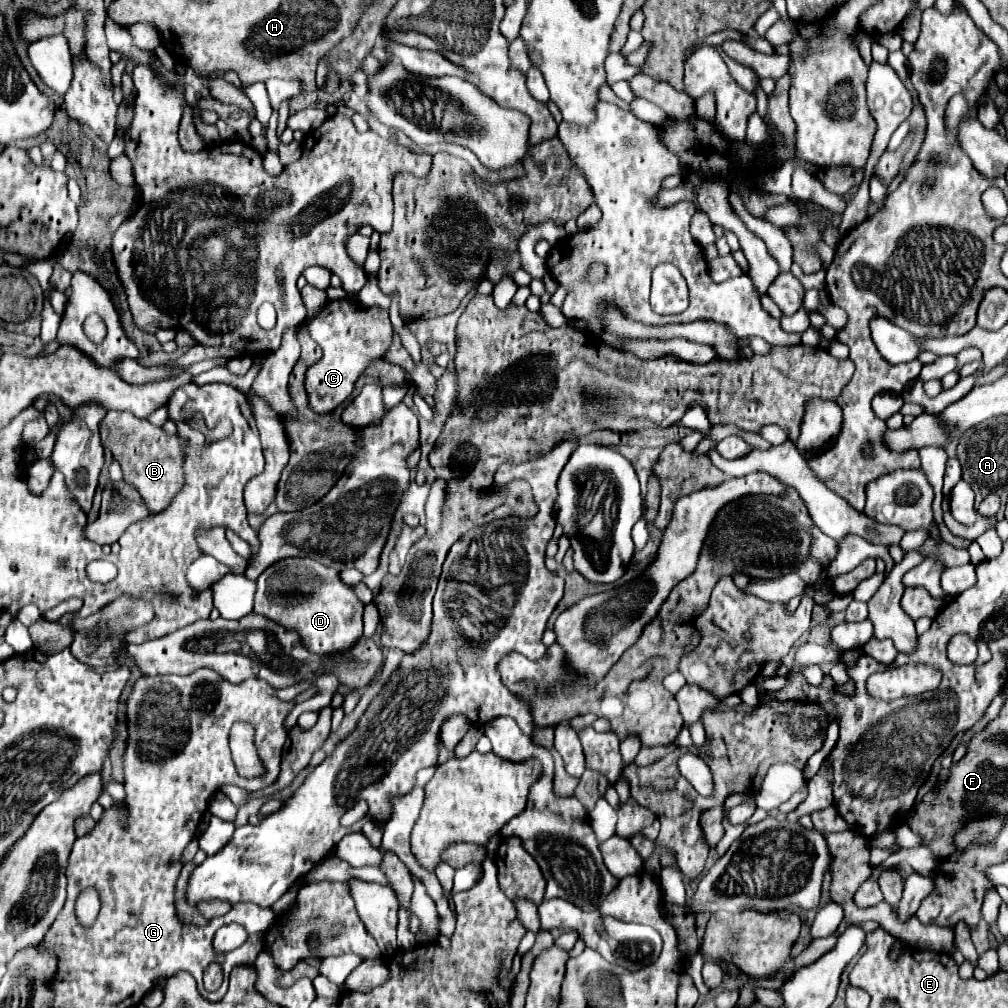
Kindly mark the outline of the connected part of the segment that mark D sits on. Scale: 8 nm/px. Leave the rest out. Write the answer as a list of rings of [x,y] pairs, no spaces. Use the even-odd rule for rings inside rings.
[[[290,559],[290,563],[288,561],[278,563],[278,567],[280,565],[290,567],[290,573],[306,575],[306,579],[316,577],[320,581],[320,585],[312,593],[308,593],[308,599],[300,599],[296,603],[278,603],[278,601],[272,601],[268,597],[268,589],[264,585],[258,585],[258,589],[262,589],[262,591],[258,591],[260,597],[256,599],[252,611],[256,615],[272,619],[274,623],[278,623],[280,627],[284,627],[288,631],[298,633],[300,643],[310,653],[316,653],[320,657],[330,657],[330,655],[348,651],[362,637],[362,611],[364,611],[364,605],[356,599],[354,591],[338,579],[336,569],[326,567],[322,563],[320,565],[314,565],[314,563],[316,561],[312,561],[312,559]]]

